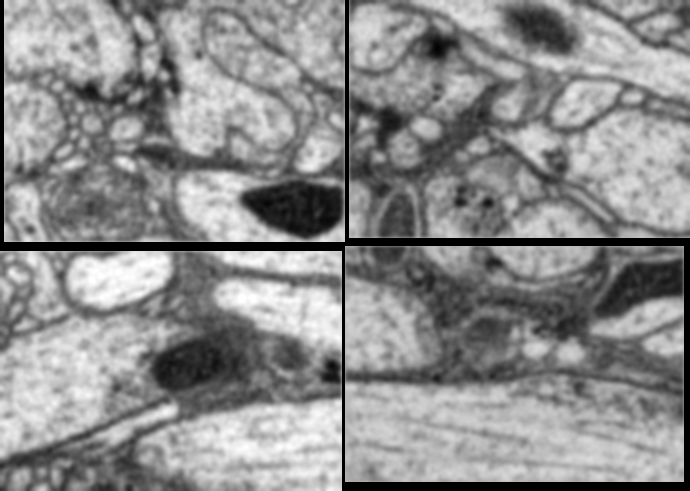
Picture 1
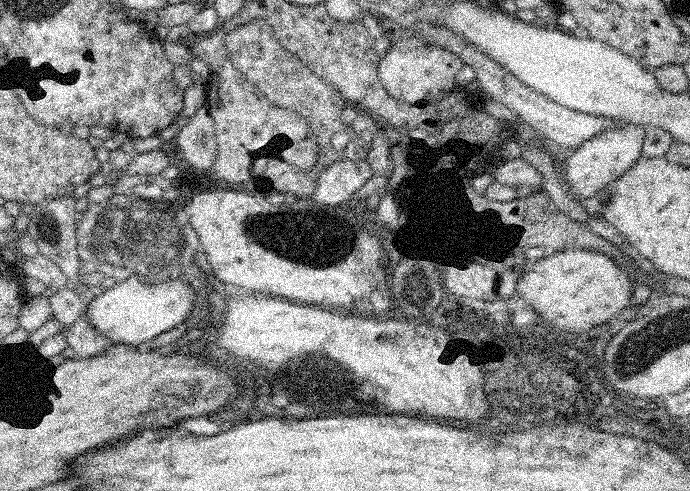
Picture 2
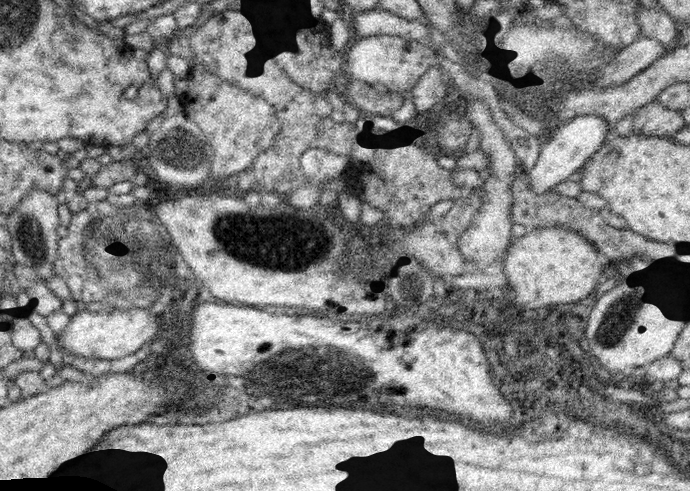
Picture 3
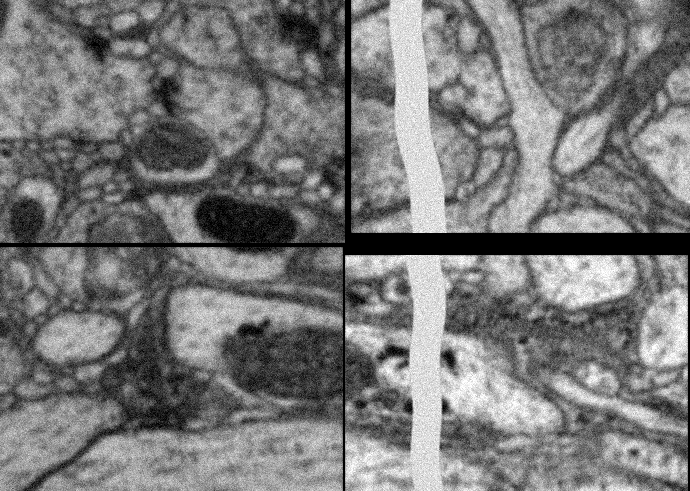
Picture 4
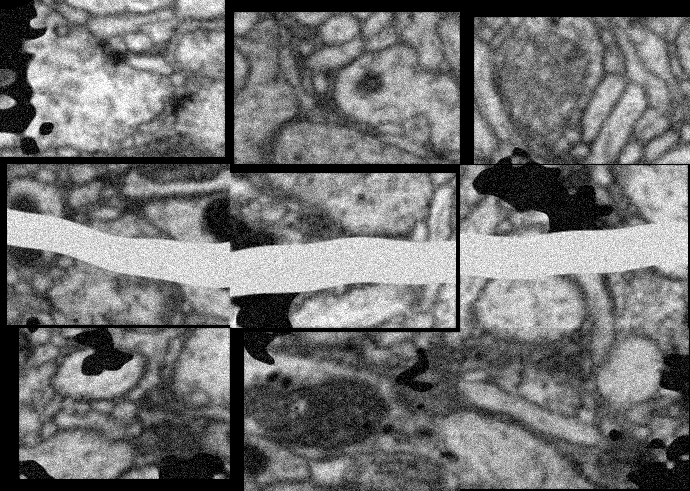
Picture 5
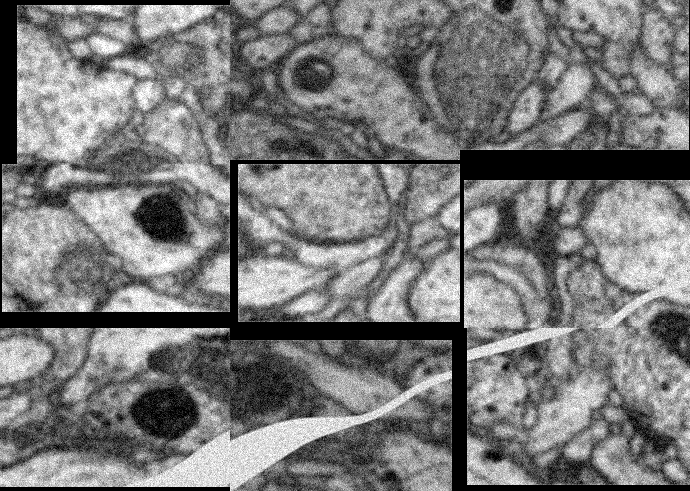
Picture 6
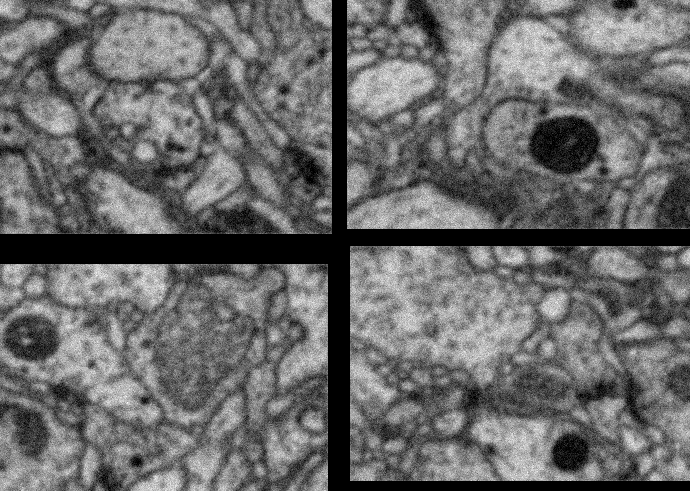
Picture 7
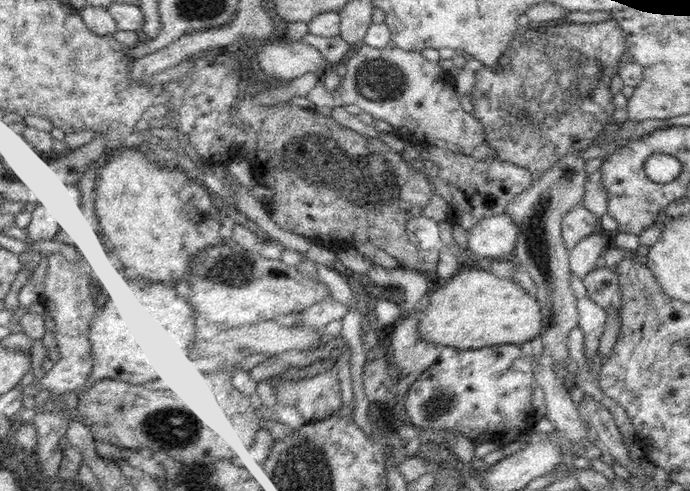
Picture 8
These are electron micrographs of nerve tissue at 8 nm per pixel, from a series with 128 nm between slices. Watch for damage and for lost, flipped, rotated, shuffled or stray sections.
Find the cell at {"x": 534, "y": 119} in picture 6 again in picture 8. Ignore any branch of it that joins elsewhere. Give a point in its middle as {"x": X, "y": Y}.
{"x": 538, "y": 212}

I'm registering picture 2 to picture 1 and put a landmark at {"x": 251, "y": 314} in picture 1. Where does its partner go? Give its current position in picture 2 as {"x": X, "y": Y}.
{"x": 282, "y": 339}

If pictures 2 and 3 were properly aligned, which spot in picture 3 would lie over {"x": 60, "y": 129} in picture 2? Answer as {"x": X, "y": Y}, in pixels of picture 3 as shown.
{"x": 36, "y": 143}

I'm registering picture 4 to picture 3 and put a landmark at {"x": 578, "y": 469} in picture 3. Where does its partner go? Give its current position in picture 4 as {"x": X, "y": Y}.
{"x": 616, "y": 459}

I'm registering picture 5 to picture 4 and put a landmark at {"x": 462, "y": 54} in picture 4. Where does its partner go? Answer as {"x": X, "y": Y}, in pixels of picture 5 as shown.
{"x": 426, "y": 87}

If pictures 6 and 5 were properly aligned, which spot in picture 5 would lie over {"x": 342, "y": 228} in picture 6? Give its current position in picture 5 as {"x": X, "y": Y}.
{"x": 388, "y": 227}

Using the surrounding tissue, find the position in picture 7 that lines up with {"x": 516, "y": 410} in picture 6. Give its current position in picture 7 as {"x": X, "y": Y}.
{"x": 194, "y": 154}

